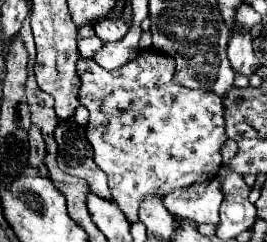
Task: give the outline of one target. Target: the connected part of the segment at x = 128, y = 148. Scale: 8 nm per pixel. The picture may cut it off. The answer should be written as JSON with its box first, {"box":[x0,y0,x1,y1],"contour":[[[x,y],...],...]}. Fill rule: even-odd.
{"box":[77,48,227,224],"contour":[[[149,48],[141,50],[137,58],[115,70],[101,68],[93,58],[79,58],[77,74],[81,76],[79,102],[91,114],[87,122],[87,138],[95,150],[95,162],[109,176],[111,196],[131,224],[139,220],[139,206],[147,196],[165,200],[165,194],[173,190],[185,190],[195,182],[207,182],[217,176],[221,168],[221,146],[227,140],[223,100],[213,92],[189,90],[173,84],[173,58]]]}

